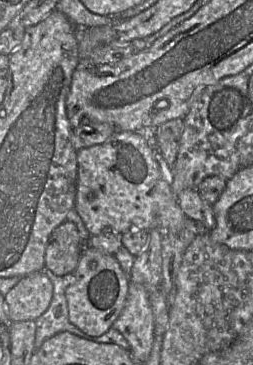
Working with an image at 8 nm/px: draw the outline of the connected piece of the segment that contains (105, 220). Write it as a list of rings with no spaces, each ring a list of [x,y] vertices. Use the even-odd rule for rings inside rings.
[[[138,131],[116,132],[105,142],[77,151],[75,209],[91,235],[159,229],[179,233],[186,215],[168,182],[169,167]]]

